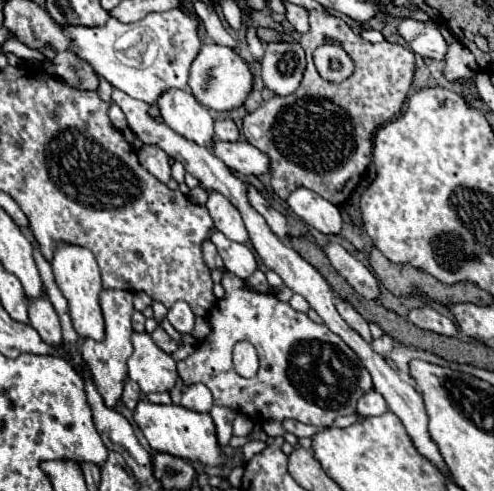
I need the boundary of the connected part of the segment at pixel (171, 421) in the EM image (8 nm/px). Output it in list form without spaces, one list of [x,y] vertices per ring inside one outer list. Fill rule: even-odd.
[[[142,398],[134,410],[134,420],[140,426],[144,438],[148,440],[152,450],[162,450],[186,460],[196,460],[206,466],[222,466],[226,462],[226,456],[222,454],[222,448],[216,438],[216,426],[210,418],[210,414],[194,412],[184,406],[162,406],[162,404],[150,404],[146,398]]]

